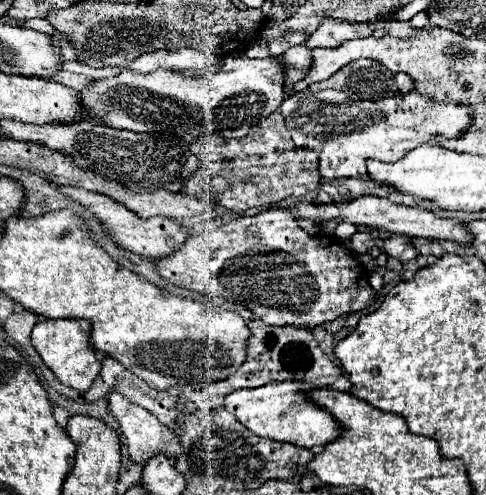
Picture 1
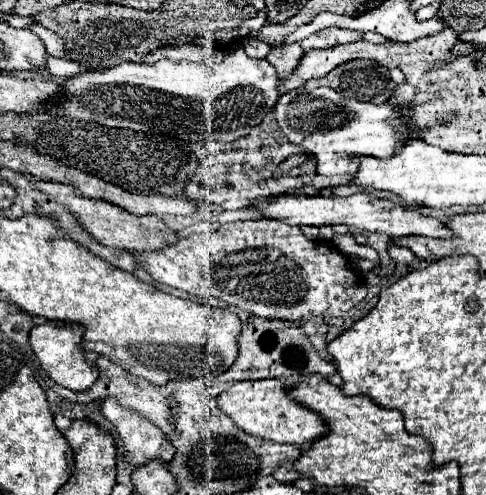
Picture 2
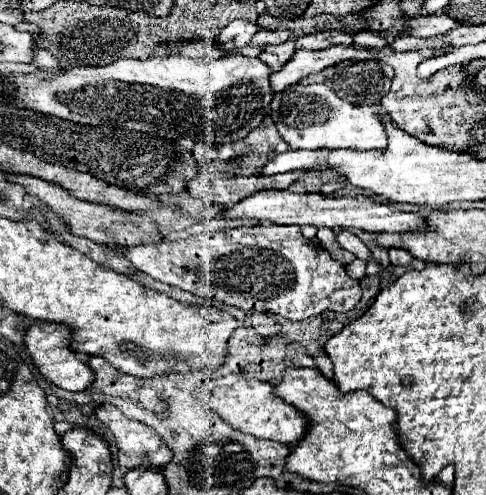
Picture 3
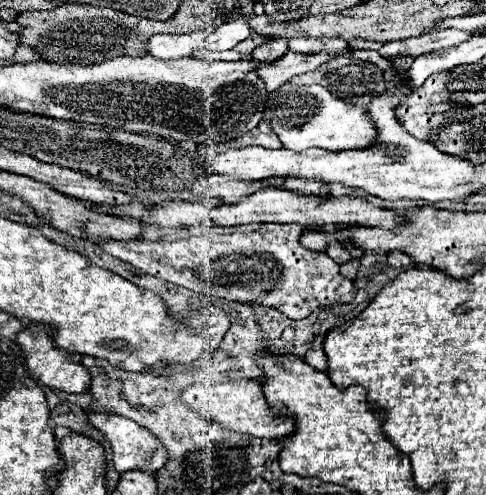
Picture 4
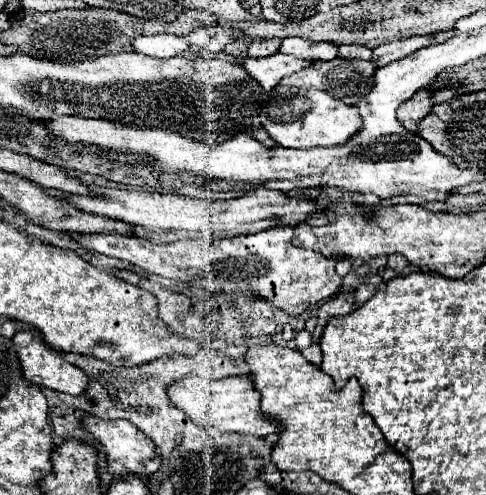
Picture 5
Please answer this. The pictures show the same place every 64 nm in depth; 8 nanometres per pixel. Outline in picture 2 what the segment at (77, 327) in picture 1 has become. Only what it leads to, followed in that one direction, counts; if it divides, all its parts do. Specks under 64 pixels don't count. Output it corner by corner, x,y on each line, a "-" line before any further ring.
42,322
30,330
30,346
32,346
42,370
56,384
70,388
74,392
84,392
98,378
96,366
84,360
84,352
78,346
78,342
82,340
82,334
84,334
84,328
74,322

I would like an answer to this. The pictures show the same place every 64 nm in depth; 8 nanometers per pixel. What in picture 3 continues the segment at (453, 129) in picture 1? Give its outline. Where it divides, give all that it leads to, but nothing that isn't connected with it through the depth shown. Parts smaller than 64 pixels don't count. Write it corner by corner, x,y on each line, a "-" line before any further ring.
294,84
280,94
274,94
270,104
270,118
280,136
292,150
300,148
350,148
350,150
382,150
386,148
386,132
380,124
380,108
368,104
352,104
338,98
322,84

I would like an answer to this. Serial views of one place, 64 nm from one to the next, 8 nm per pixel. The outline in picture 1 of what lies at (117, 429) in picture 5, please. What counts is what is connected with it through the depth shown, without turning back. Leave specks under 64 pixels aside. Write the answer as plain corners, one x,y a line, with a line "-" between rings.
118,392
108,394
108,412
120,424
120,430
122,430
122,436
126,438
126,446
128,446
128,454
130,454
132,462
142,464
156,454
166,454
168,458
178,458
182,454
182,446
180,446
180,442
172,430
162,426
148,410
126,402

